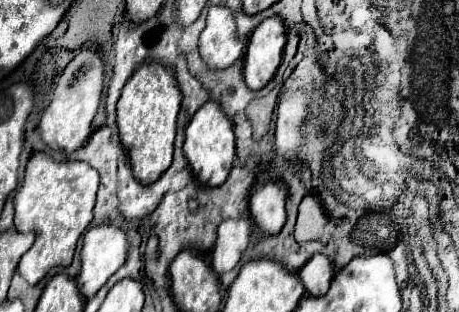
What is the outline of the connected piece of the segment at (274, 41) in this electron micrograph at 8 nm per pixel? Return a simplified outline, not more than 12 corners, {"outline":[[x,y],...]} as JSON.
{"outline":[[280,17],[248,43],[244,79],[254,91],[276,73],[286,45]]}

